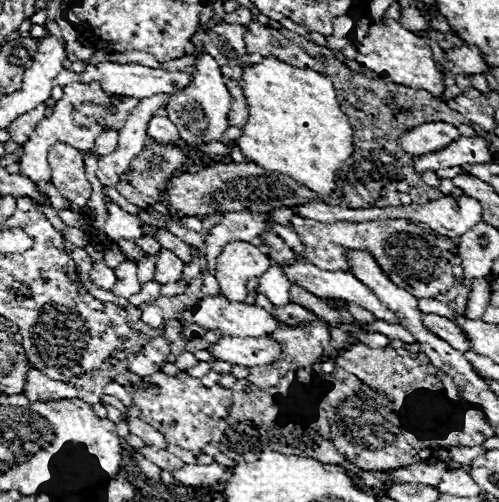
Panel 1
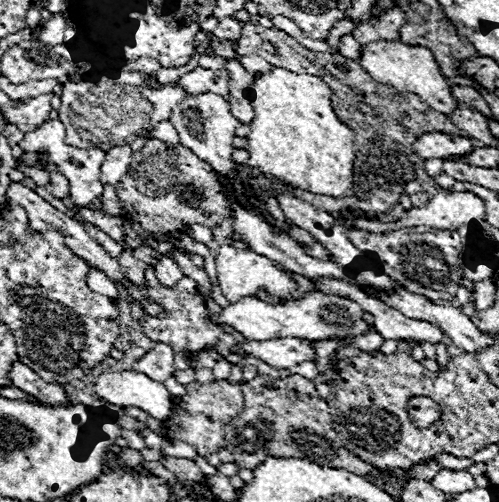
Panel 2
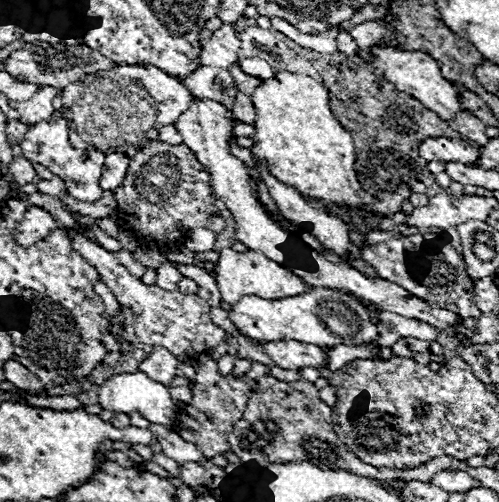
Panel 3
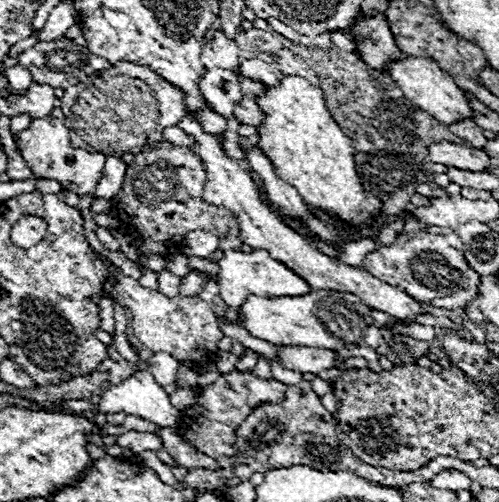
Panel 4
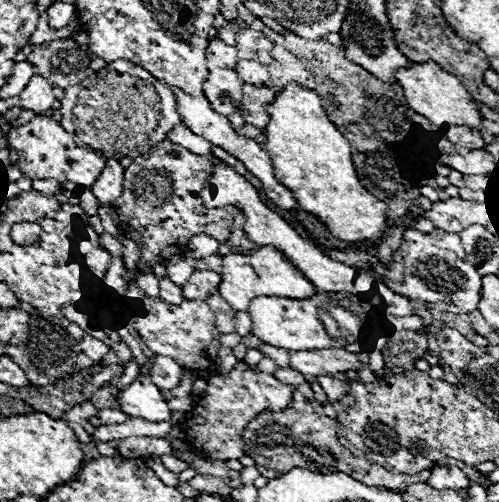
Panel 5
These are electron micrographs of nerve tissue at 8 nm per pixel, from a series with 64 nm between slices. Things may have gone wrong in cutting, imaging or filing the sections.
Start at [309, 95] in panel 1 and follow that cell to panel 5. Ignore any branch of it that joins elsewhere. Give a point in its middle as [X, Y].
[311, 158]

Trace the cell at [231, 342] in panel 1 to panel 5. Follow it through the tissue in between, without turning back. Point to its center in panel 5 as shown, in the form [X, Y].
[320, 363]

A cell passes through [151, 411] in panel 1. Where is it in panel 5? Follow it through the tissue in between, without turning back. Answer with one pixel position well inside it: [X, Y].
[216, 427]

